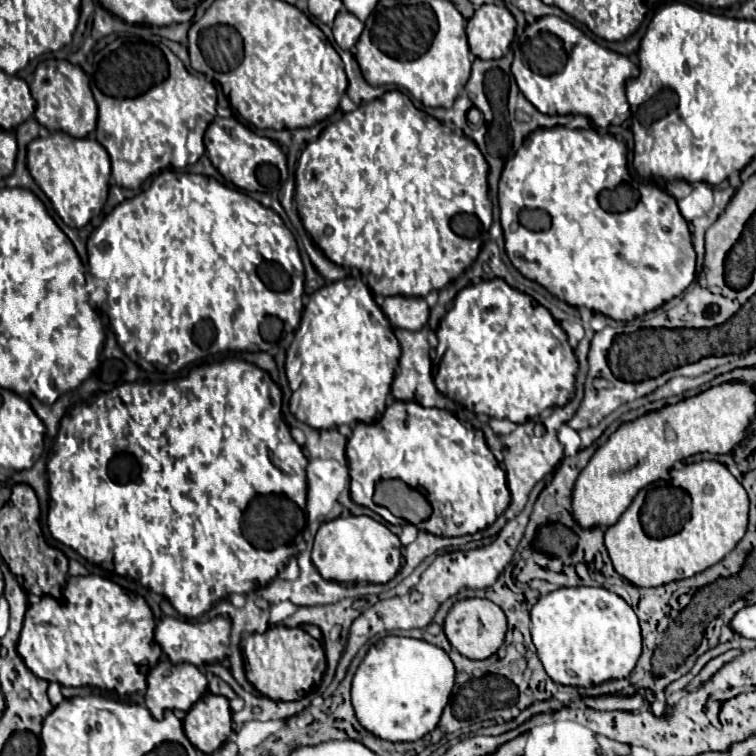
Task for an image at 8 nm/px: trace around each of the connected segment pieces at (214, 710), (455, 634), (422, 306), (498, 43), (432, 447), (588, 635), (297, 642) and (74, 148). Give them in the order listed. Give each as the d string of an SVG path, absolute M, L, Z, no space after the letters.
M207 692L183 718L183 730L203 754L215 752L231 734L231 710L225 696Z
M463 598L463 600L455 602L453 608L449 610L443 630L445 630L451 646L457 652L461 652L463 656L473 658L473 660L483 660L499 650L499 646L505 638L505 632L507 632L507 620L505 620L503 610L495 602L491 602L487 598Z
M387 296L383 300L383 312L391 326L405 330L419 330L429 318L429 306L423 298L413 296Z
M483 4L467 22L467 40L473 56L493 60L507 54L515 36L515 18L503 6Z
M395 400L377 422L355 426L353 436L347 442L347 462L349 462L349 474L351 474L351 498L355 504L367 506L373 512L377 512L385 522L395 524L395 516L391 516L387 508L379 508L377 504L373 504L371 496L375 490L375 482L383 478L399 478L407 486L419 488L419 492L431 504L433 514L429 516L429 520L423 520L419 524L419 530L425 530L437 536L475 534L487 528L489 524L493 524L495 518L505 512L511 500L505 472L501 470L489 446L485 444L483 432L475 428L467 428L454 414L439 408L423 408L421 404Z
M599 586L559 588L547 596L541 596L531 608L531 636L545 672L559 684L587 688L611 678L625 678L631 674L641 656L641 628L637 614L621 596Z
M271 626L265 634L251 634L241 640L247 680L273 700L301 700L315 690L325 672L323 646L301 628Z
M65 132L35 138L27 148L27 168L37 186L51 200L59 218L71 228L85 226L101 212L107 200L107 180L111 174L109 154L93 138L73 138Z

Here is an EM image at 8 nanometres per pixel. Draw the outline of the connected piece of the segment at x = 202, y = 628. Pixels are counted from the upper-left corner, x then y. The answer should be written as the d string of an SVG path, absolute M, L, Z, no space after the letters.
M165 616L157 622L157 628L155 628L155 640L157 640L157 644L161 644L167 658L173 660L173 664L189 662L195 666L221 662L229 652L229 634L231 634L231 622L223 616L211 618L207 622Z

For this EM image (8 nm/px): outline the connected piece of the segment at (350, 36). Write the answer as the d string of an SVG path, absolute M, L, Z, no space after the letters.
M343 8L337 14L335 24L333 24L333 36L335 36L335 42L339 44L339 48L351 50L361 32L363 32L363 22Z

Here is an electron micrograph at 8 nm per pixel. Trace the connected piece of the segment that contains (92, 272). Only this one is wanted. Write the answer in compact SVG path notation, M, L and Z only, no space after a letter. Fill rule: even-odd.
M165 170L155 176L149 190L113 208L89 236L87 254L90 305L103 310L119 346L137 366L149 372L177 372L191 362L225 350L269 350L271 344L259 332L265 316L283 320L283 334L295 332L301 320L304 266L289 228L271 208L203 174ZM131 288L137 288L137 320Z

